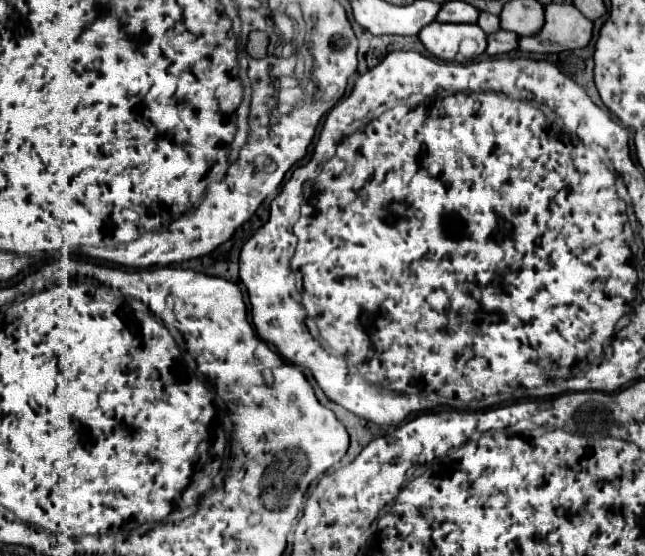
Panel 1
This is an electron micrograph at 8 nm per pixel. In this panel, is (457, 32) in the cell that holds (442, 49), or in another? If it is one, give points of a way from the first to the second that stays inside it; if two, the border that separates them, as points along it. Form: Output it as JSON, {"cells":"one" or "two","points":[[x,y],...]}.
{"cells":"one","points":[[440,47]]}

